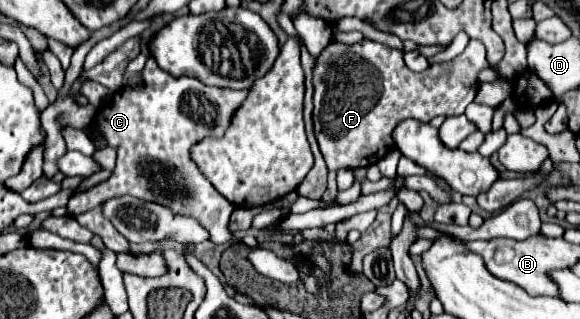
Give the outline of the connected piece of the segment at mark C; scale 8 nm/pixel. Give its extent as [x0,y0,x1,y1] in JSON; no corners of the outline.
[40,57,248,243]

